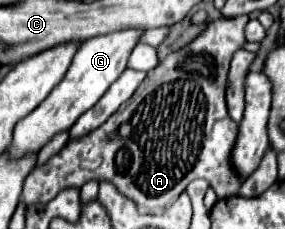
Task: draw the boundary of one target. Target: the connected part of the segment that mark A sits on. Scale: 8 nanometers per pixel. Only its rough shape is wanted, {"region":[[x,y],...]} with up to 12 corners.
{"region":[[249,16],[217,18],[135,96],[25,180],[23,202],[109,180],[139,210],[195,178],[218,199],[229,60]]}

